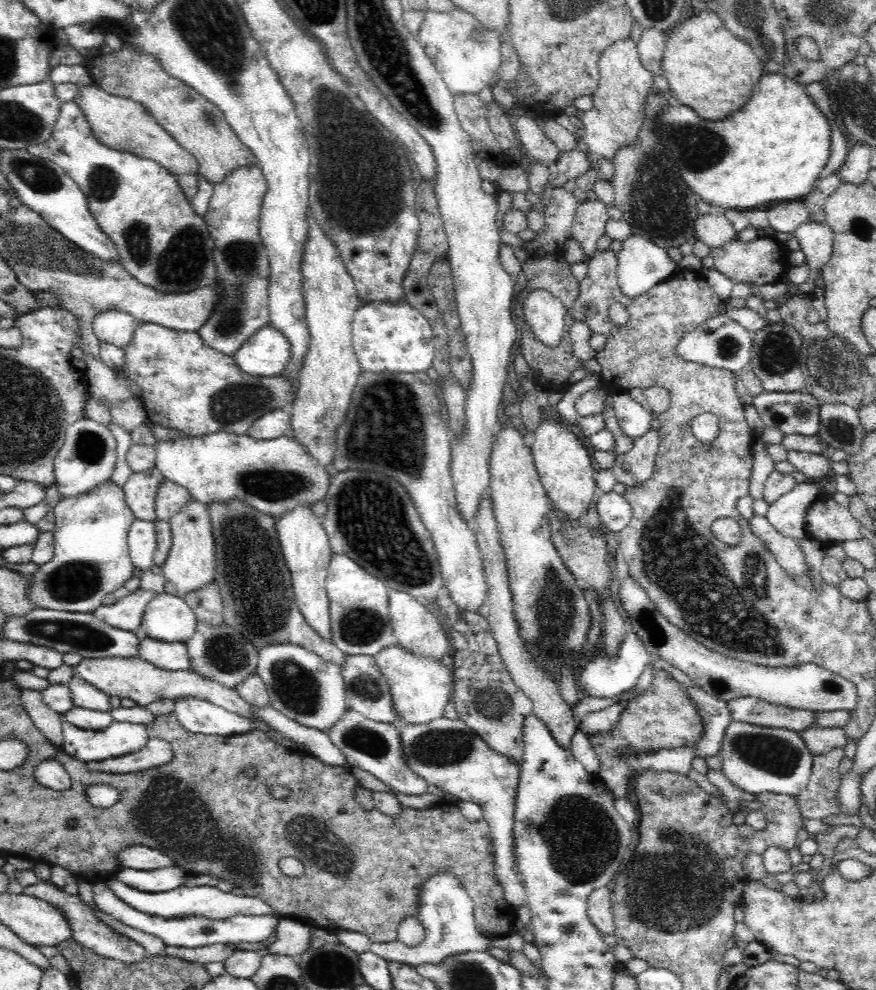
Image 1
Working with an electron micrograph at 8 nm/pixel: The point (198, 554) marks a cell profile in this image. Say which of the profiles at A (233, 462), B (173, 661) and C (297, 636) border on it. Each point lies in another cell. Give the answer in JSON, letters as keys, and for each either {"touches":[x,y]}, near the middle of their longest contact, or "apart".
{"A":{"touches":[197,501]},"B":"apart","C":{"touches":[213,541]}}

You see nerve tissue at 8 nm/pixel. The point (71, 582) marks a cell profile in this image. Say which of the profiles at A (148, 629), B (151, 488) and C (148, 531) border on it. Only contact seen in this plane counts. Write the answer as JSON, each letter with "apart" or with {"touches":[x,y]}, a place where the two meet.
{"A":"apart","B":{"touches":[126,502]},"C":{"touches":[128,543]}}

